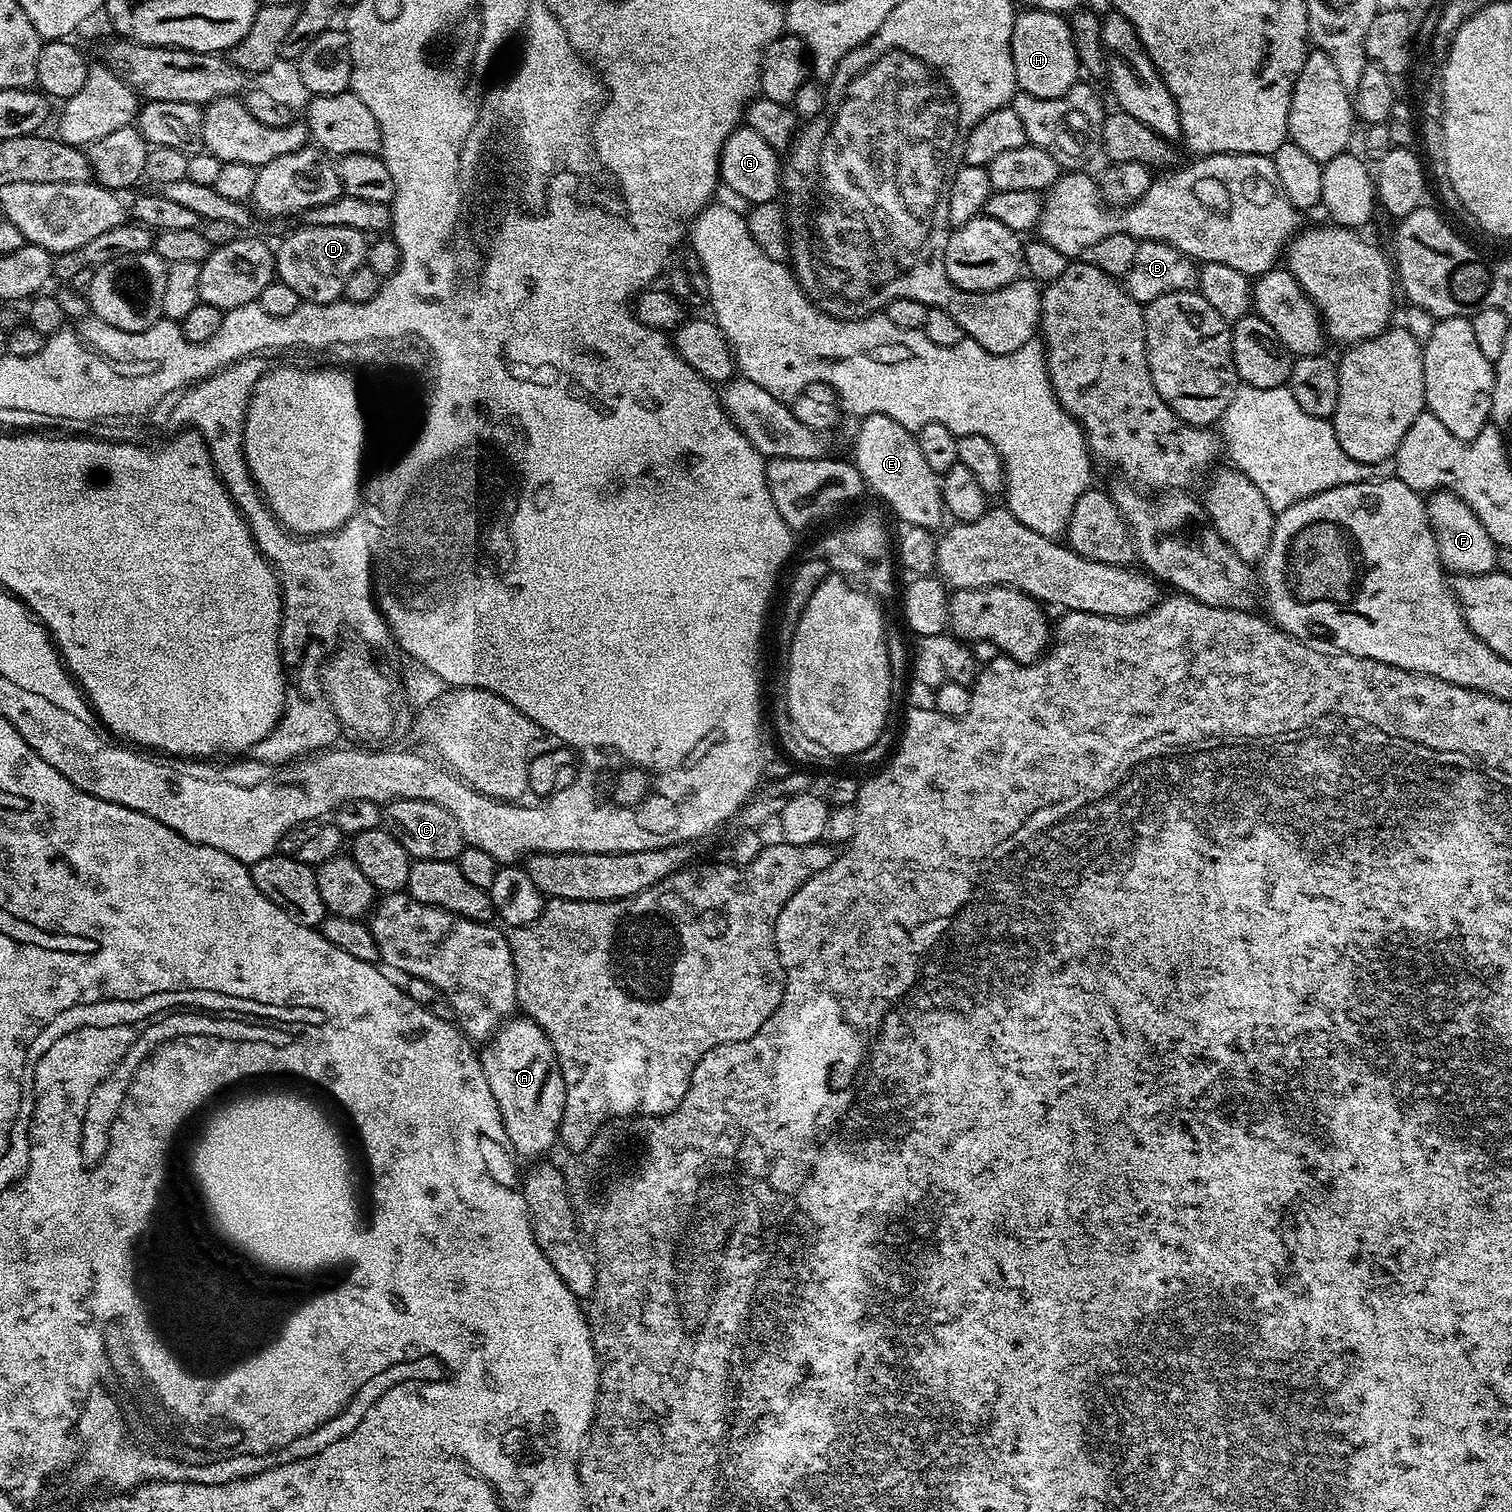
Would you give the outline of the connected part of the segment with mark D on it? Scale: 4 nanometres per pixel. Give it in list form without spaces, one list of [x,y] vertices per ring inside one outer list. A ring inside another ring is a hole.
[[[299,226],[279,245],[275,245],[276,276],[300,300],[309,300],[312,304],[332,304],[344,295],[344,287],[354,270],[365,267],[369,241],[365,233],[350,226]]]

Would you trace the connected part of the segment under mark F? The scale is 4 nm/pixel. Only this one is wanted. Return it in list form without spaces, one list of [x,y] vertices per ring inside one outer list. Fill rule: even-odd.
[[[1437,490],[1427,497],[1426,507],[1428,521],[1438,542],[1440,563],[1449,573],[1457,576],[1477,576],[1497,571],[1498,546],[1492,541],[1490,534],[1486,534],[1486,526],[1478,522],[1474,510],[1470,510],[1470,506],[1462,502],[1462,498],[1458,498],[1452,492]]]

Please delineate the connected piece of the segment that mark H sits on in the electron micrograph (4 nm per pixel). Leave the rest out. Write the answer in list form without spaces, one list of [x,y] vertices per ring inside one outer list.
[[[1039,10],[1019,13],[1012,31],[1012,57],[1016,87],[1034,98],[1058,98],[1078,82],[1081,75],[1080,60],[1074,50],[1072,30],[1063,15]]]

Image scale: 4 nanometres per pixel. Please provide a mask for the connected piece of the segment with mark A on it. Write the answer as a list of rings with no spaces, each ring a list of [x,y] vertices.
[[[516,1014],[496,1029],[495,1036],[483,1048],[479,1053],[480,1065],[502,1114],[504,1129],[512,1143],[511,1151],[517,1157],[543,1157],[540,1156],[543,1152],[557,1147],[566,1106],[566,1086],[550,1038],[531,1018]]]

